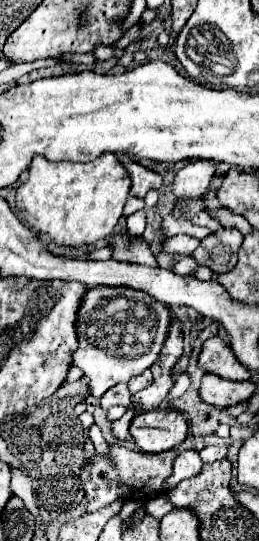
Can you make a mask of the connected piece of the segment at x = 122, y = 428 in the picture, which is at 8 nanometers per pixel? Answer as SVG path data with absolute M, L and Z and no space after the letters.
M126 412L120 420L112 422L112 436L114 436L116 440L128 440L128 438L130 438L128 428L130 428L130 422L132 422L132 418L134 418L134 416L136 416L136 414Z

